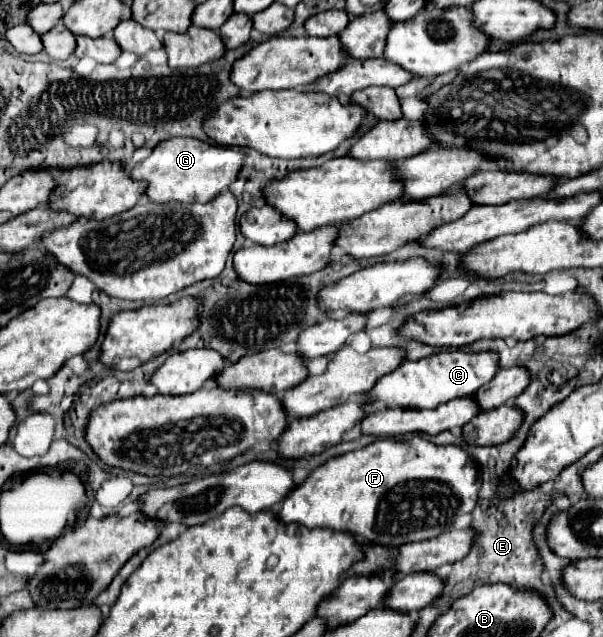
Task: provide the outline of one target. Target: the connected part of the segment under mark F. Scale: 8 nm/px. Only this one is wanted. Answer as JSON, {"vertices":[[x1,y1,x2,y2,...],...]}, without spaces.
{"vertices":[[419,435,407,441,377,439,363,449,333,457,317,467,299,487,295,487,295,491,285,497,279,517,285,523,301,523,305,527,329,527,335,531,349,529,349,533,361,539,365,537,373,543,399,549,401,545,433,539,449,531,459,515,473,511,479,489,479,467,459,445,435,445]]}

